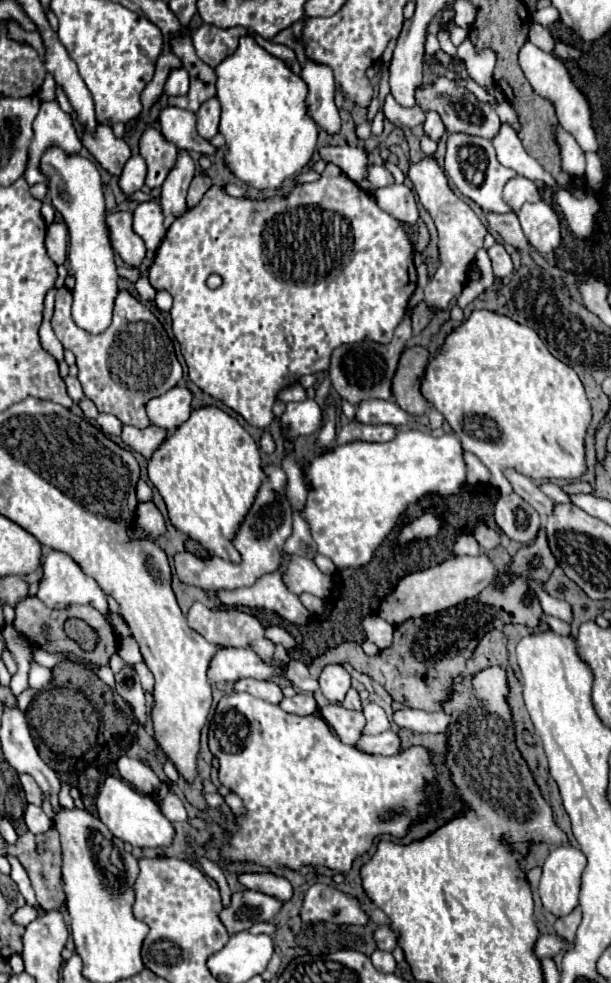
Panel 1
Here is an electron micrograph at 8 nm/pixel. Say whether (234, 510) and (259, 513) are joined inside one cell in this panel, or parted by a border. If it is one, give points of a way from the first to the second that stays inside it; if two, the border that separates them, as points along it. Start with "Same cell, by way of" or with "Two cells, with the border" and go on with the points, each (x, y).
Two cells, with the border (238, 551), (231, 543), (232, 538), (236, 535), (241, 521), (244, 521), (246, 514), (252, 507), (260, 486), (267, 478), (266, 475)

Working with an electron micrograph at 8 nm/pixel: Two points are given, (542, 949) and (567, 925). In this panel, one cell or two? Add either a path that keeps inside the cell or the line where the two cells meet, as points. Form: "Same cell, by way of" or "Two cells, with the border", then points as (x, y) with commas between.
Two cells, with the border (552, 931), (555, 932), (557, 935), (563, 936), (566, 939), (568, 946)

